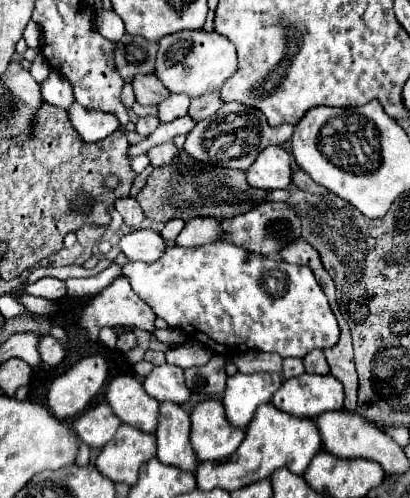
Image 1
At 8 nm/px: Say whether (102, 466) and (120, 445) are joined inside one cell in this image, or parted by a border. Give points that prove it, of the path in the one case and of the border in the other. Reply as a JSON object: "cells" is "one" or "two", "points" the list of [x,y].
{"cells":"one","points":[[112,458]]}

